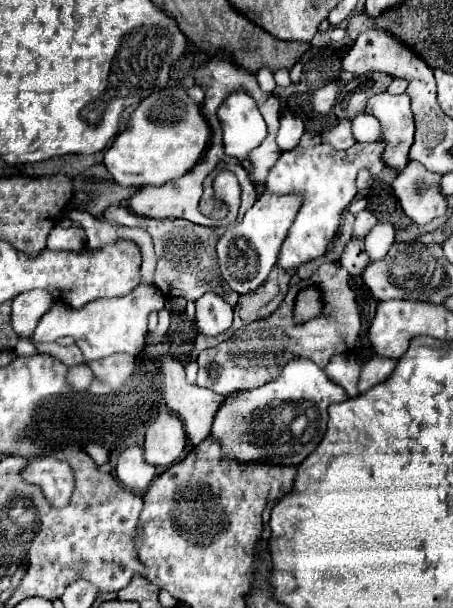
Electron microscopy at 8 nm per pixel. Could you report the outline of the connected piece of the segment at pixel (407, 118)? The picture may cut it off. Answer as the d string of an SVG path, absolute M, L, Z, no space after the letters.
M382 92L372 96L366 102L364 112L372 114L382 126L382 142L386 144L382 162L400 174L408 164L408 152L414 142L414 118L408 94L392 96Z

